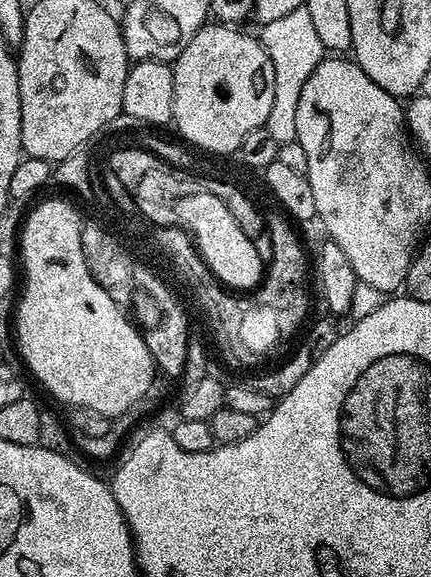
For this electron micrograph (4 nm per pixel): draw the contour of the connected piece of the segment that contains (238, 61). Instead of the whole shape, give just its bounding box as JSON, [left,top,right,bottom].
[172,23,275,154]

